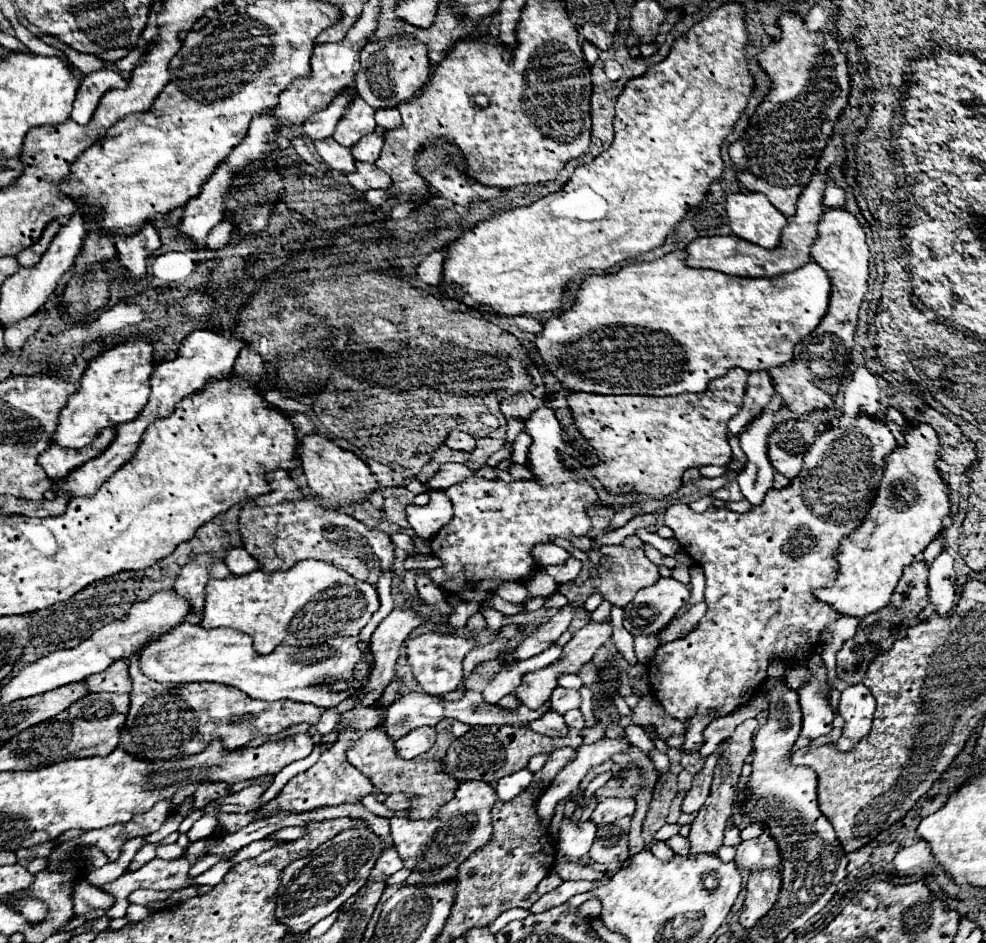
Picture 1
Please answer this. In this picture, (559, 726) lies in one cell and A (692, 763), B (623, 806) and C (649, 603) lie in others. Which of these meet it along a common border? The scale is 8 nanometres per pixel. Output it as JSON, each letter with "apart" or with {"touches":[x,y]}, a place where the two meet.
{"A":"apart","B":"apart","C":"apart"}

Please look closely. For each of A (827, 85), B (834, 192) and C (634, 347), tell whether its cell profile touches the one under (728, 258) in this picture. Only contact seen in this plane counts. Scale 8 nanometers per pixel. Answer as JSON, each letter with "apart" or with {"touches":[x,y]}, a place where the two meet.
{"A":{"touches":[800,194]},"B":{"touches":[822,195]},"C":{"touches":[736,275]}}

